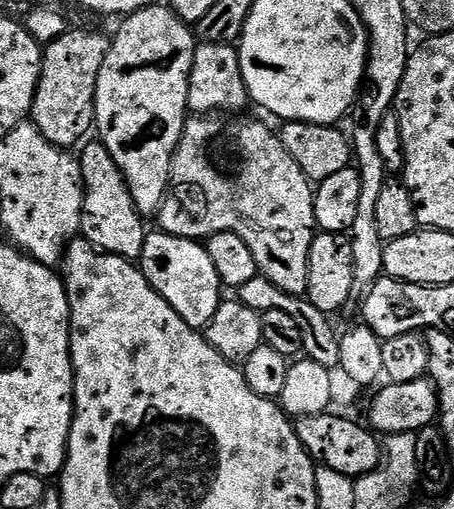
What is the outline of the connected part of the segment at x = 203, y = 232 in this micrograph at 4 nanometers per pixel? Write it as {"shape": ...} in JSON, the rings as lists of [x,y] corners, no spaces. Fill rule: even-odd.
{"shape":[[[222,111],[188,116],[179,140],[179,146],[176,147],[171,160],[171,182],[167,188],[167,196],[163,198],[163,205],[157,214],[158,228],[164,233],[173,234],[174,237],[192,239],[206,239],[218,233],[241,235],[241,239],[245,239],[245,247],[249,247],[249,251],[253,251],[253,259],[257,263],[260,274],[270,279],[277,287],[281,287],[281,291],[302,297],[309,287],[309,251],[317,232],[313,185],[312,182],[307,180],[307,176],[301,171],[301,167],[297,167],[293,155],[289,155],[289,151],[285,151],[282,136],[276,130],[274,133],[269,126],[262,125],[259,121],[246,121],[245,118],[246,116],[243,115],[232,115]]]}

